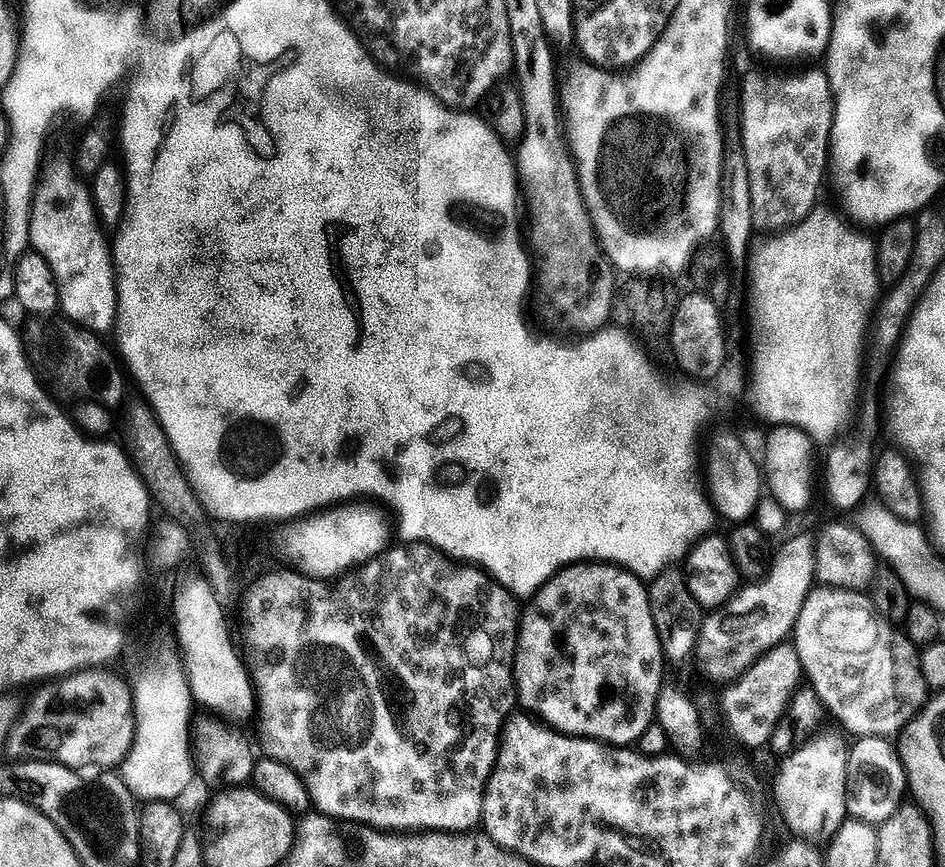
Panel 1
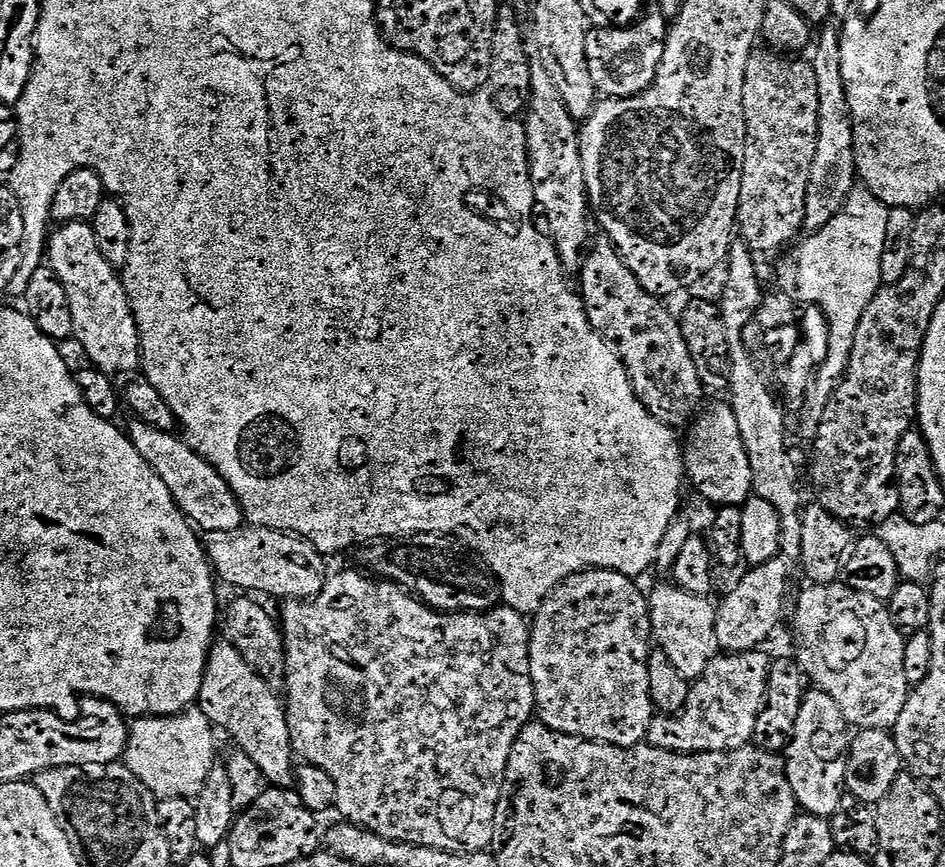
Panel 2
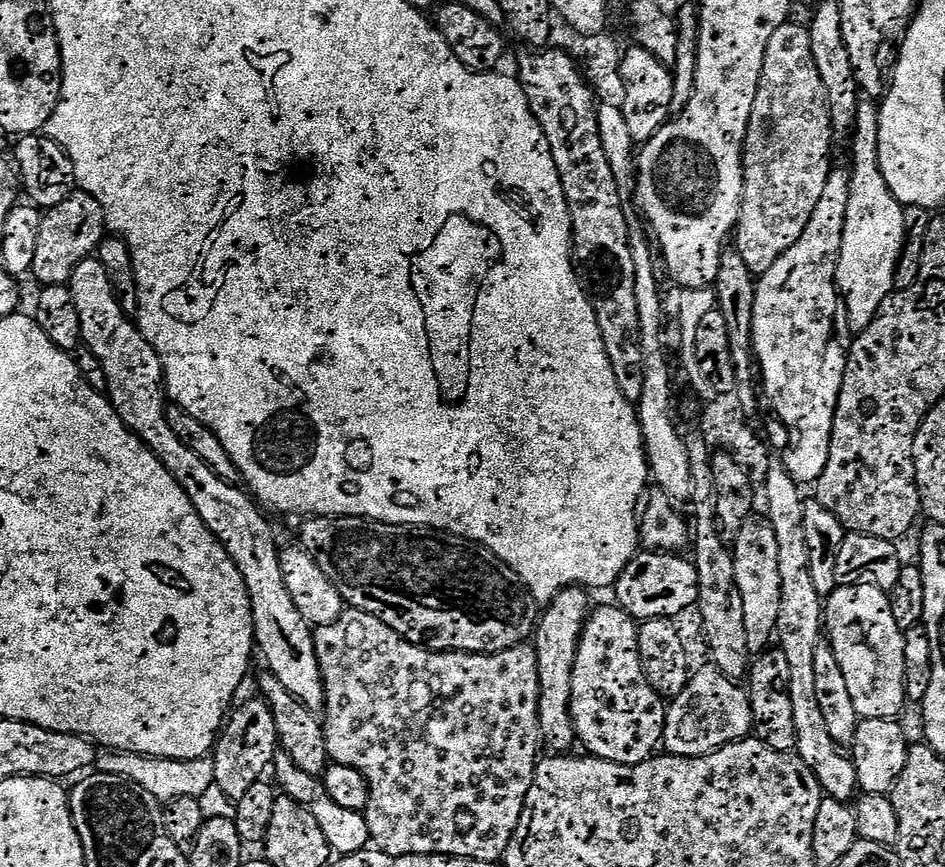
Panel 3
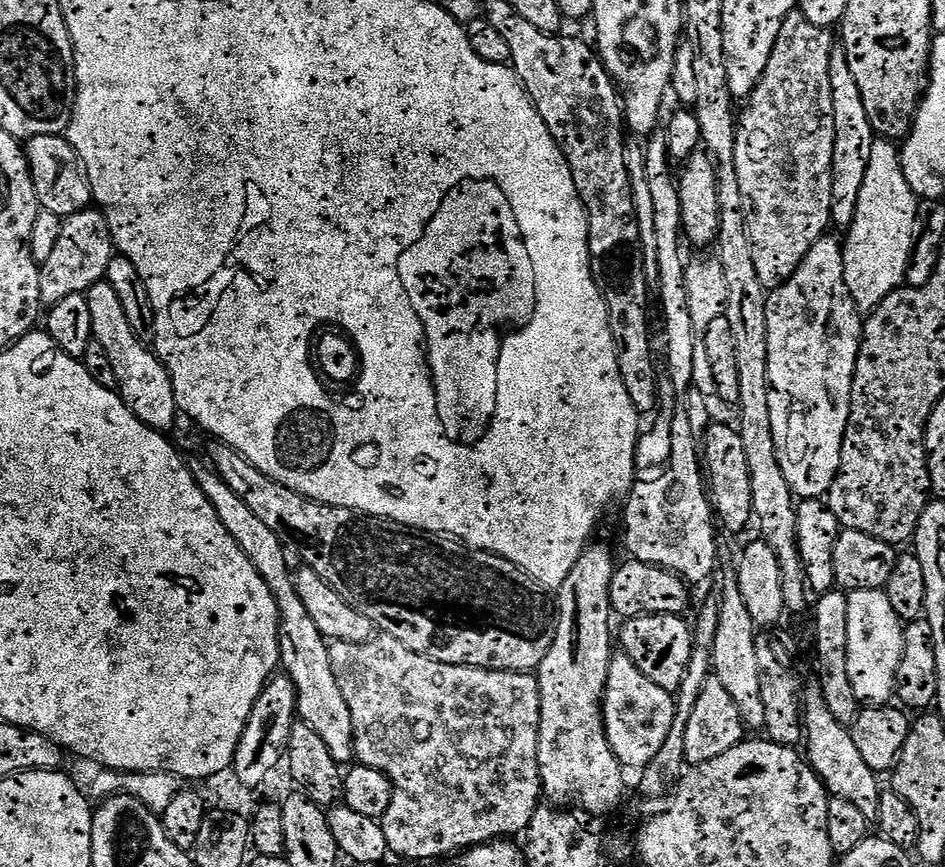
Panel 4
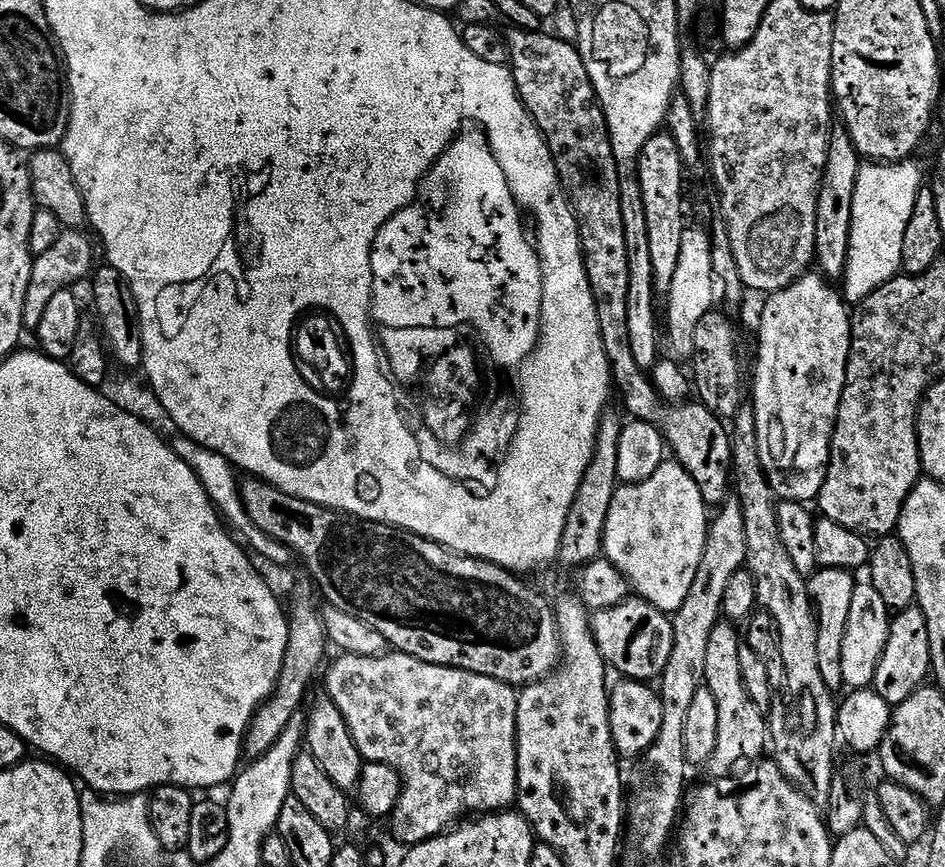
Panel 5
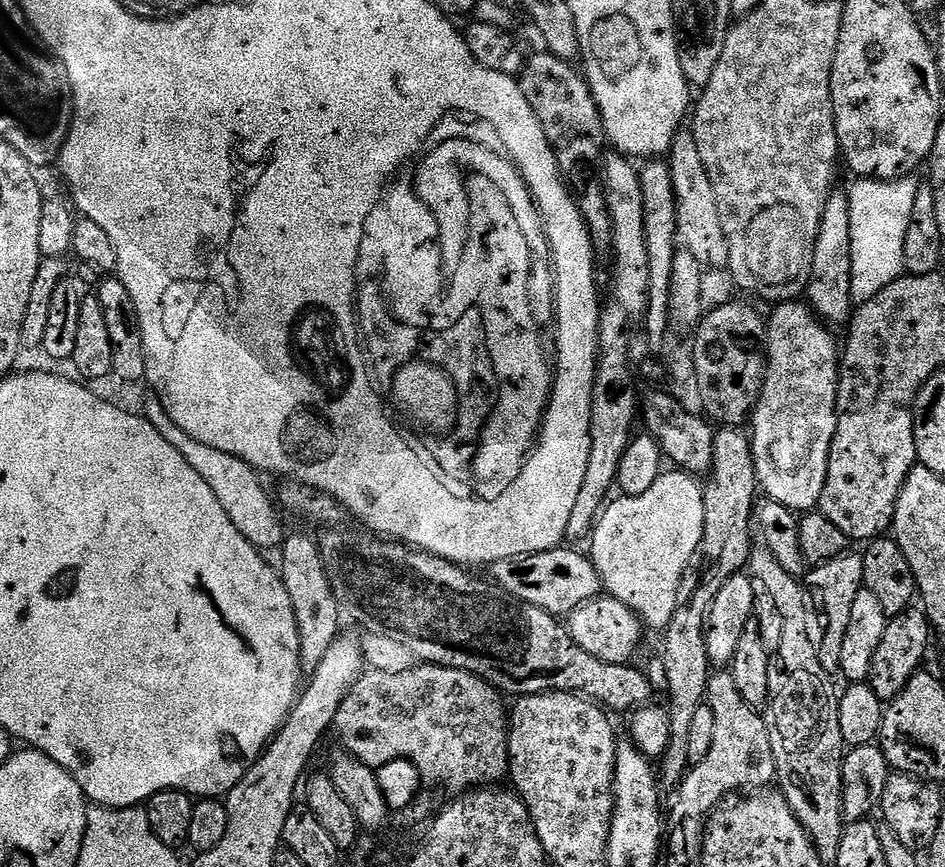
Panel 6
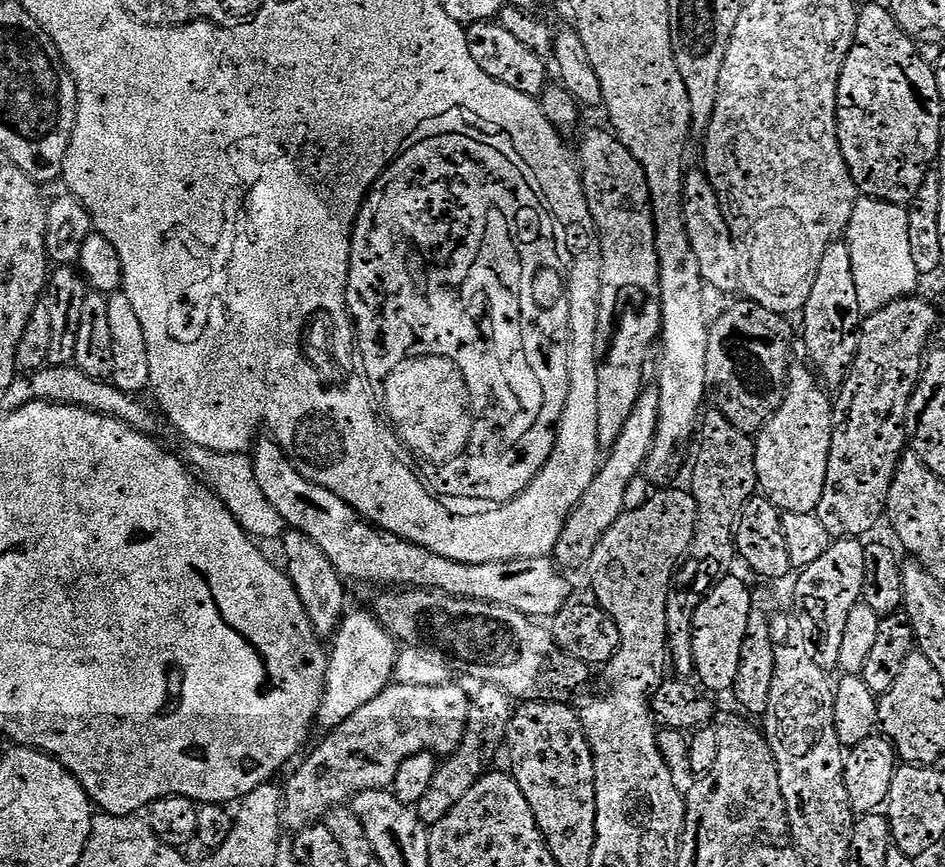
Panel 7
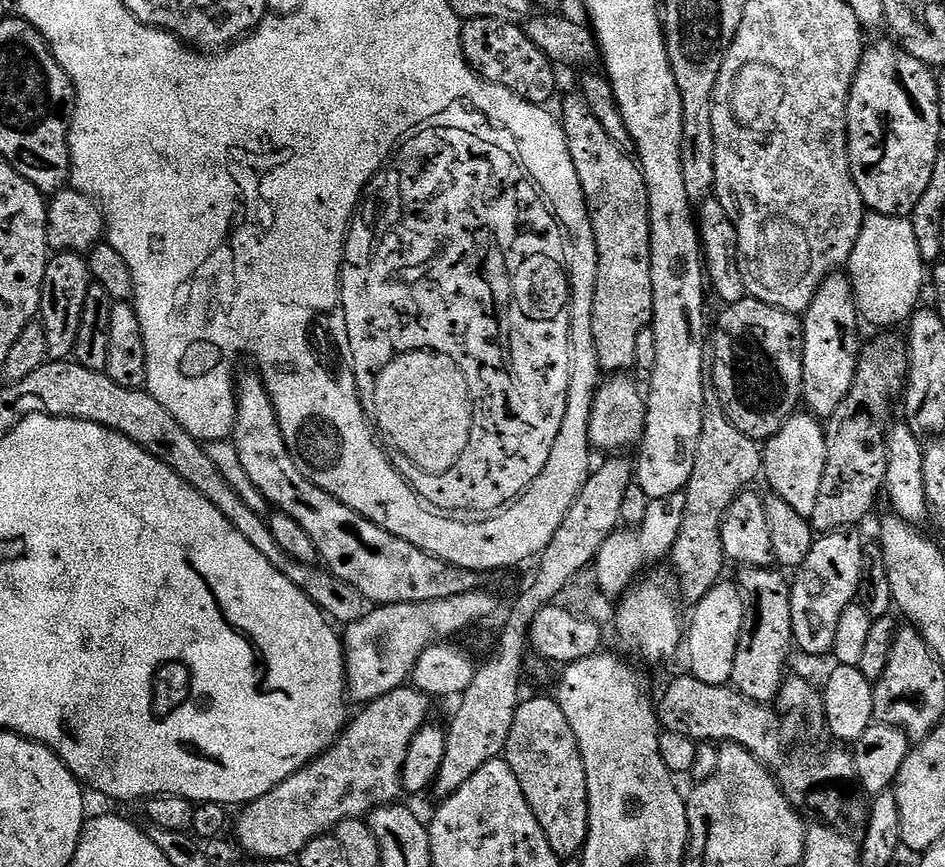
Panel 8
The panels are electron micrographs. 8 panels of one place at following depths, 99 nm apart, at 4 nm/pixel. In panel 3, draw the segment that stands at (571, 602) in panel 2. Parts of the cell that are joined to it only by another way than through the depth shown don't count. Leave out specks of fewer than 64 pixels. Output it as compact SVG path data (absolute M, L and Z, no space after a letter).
M619 606L600 608L589 615L582 625L580 644L576 647L576 657L570 678L570 698L568 713L572 716L572 730L577 741L585 744L587 751L599 760L609 760L614 764L641 764L652 759L661 747L664 738L666 704L647 682L643 672L643 662L639 654L639 631L637 621Z

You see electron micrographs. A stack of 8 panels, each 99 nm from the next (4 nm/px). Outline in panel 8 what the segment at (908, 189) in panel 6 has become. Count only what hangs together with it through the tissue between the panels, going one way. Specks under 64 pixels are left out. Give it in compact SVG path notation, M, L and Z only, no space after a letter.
M877 212L865 215L858 242L846 265L846 272L852 281L856 307L859 308L865 325L873 324L880 328L876 330L892 330L895 324L907 325L921 303L920 295L926 292L926 263L919 253L918 239L914 236L911 219L903 216L883 216Z

